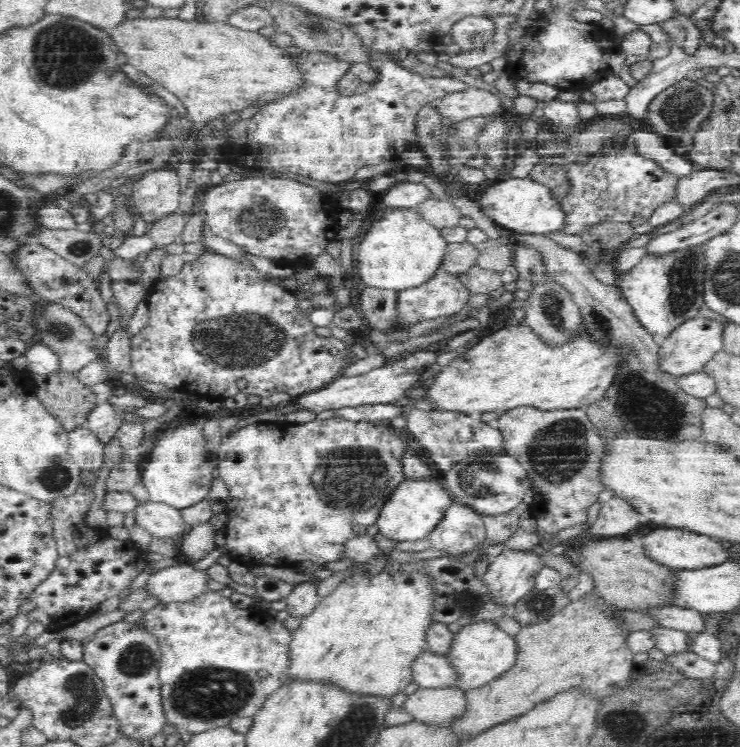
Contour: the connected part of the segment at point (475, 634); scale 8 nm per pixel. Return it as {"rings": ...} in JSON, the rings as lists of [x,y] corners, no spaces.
{"rings":[[[492,622],[464,627],[456,634],[456,638],[454,649],[446,657],[462,673],[463,680],[457,687],[466,690],[498,679],[498,676],[508,672],[516,664],[518,653],[521,652],[516,636],[511,636]]]}

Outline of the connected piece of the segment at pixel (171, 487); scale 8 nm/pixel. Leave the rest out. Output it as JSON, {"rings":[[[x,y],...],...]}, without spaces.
{"rings":[[[200,421],[160,432],[155,447],[142,462],[141,478],[150,501],[185,509],[208,496],[214,465],[209,462],[204,439]]]}

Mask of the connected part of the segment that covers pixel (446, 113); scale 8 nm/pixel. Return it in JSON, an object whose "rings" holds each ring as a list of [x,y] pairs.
{"rings":[[[469,86],[437,100],[436,107],[442,116],[451,121],[503,113],[500,96],[488,90]]]}

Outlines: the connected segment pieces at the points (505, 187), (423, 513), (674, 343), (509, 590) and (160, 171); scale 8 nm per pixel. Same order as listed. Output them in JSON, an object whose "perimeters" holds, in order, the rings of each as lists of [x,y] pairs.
{"perimeters":[[[[500,176],[490,186],[482,186],[478,205],[484,214],[506,229],[520,232],[550,233],[559,230],[563,225],[564,213],[558,202],[554,200],[549,188],[531,179]]],[[[406,477],[391,490],[379,508],[376,524],[379,532],[394,541],[420,540],[427,538],[435,524],[454,499],[438,477]]],[[[696,317],[684,324],[677,326],[667,334],[662,345],[658,347],[655,368],[661,374],[674,376],[676,379],[686,374],[704,371],[710,362],[722,350],[722,329],[724,324],[704,317]]],[[[508,548],[502,550],[489,564],[483,575],[498,601],[515,603],[535,588],[538,572],[545,566],[543,556],[550,553],[536,550]]],[[[165,167],[151,170],[132,184],[134,203],[147,225],[181,208],[181,180],[178,170]]]]}

